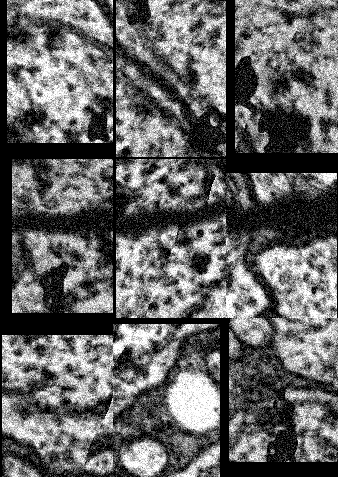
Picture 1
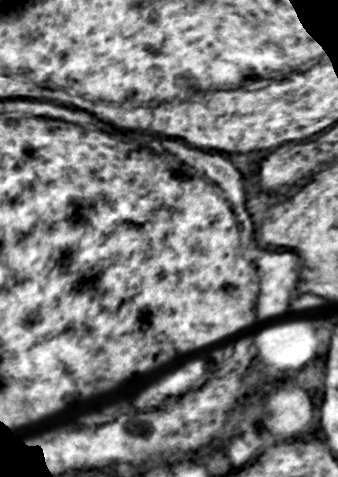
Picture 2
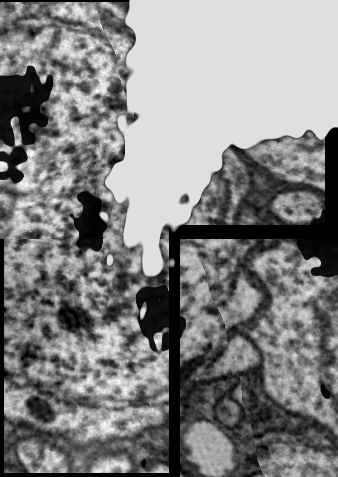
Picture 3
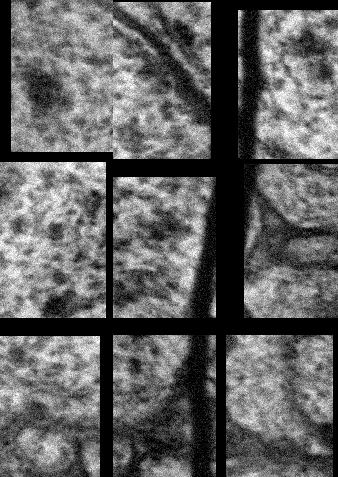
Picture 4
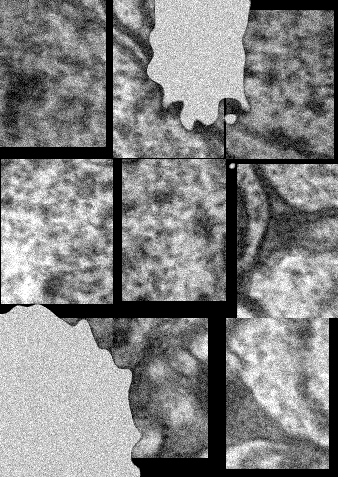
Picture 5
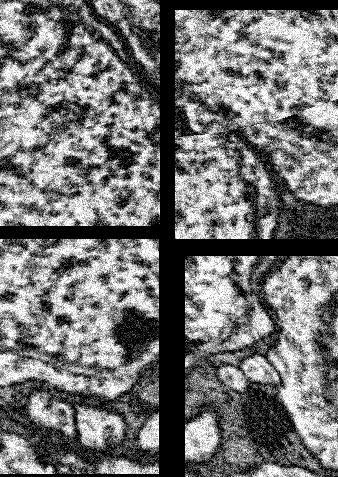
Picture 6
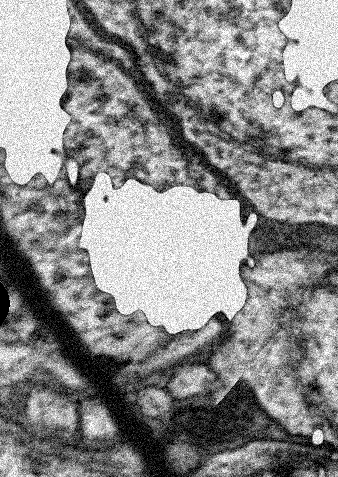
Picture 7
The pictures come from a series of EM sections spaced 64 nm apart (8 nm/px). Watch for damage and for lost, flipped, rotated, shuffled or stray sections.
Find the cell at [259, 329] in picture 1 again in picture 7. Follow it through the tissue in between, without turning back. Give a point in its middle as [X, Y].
[186, 381]

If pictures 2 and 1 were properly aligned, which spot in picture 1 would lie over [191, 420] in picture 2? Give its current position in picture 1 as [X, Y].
[69, 433]

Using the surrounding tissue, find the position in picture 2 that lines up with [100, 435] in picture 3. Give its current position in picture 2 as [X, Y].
[204, 417]

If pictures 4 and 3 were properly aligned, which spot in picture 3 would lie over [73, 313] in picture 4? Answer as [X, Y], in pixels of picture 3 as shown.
[79, 327]

